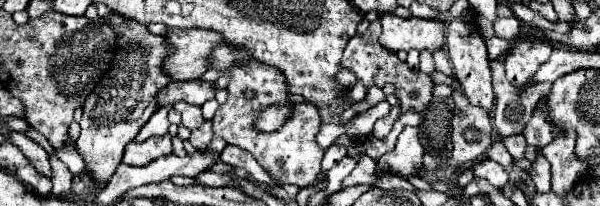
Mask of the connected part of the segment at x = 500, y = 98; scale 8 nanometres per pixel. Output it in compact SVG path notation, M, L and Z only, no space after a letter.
M490 60L492 70L492 88L494 88L494 124L500 136L520 134L528 124L532 110L548 96L552 84L536 84L520 90L506 80L504 64L500 60Z

